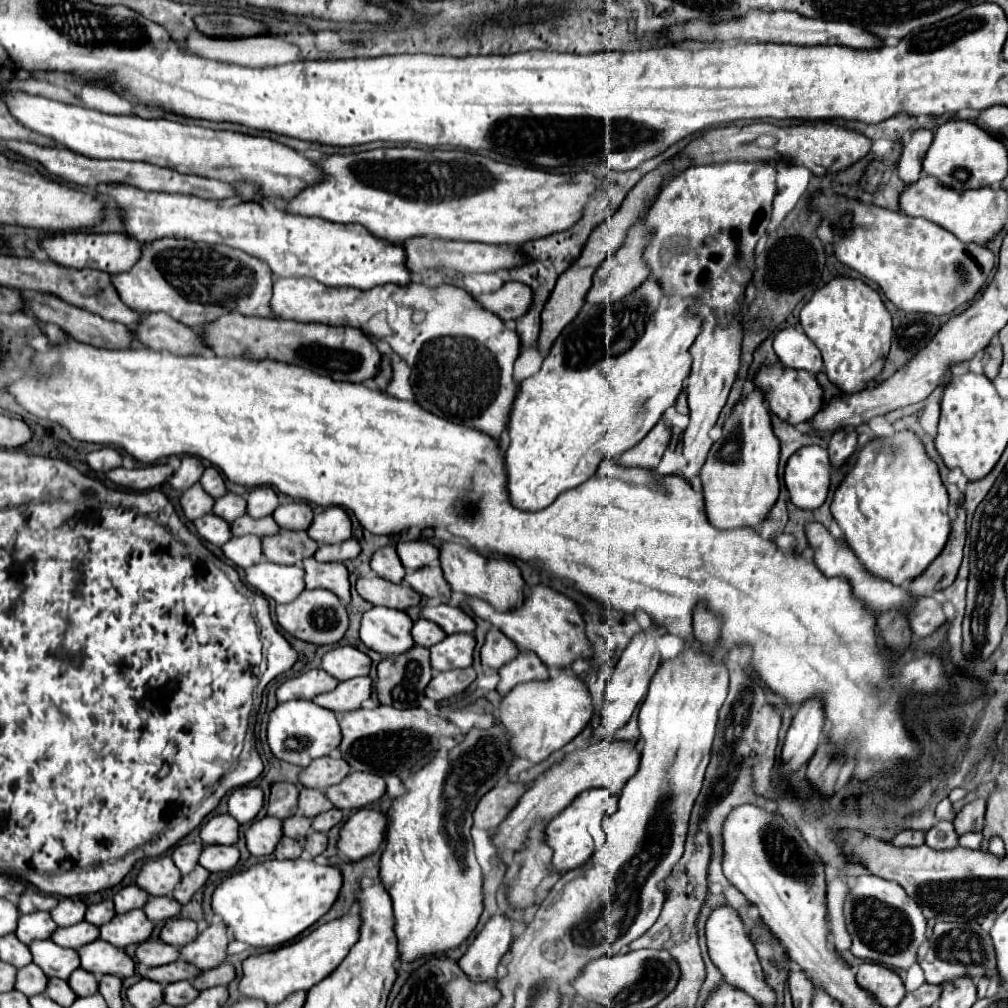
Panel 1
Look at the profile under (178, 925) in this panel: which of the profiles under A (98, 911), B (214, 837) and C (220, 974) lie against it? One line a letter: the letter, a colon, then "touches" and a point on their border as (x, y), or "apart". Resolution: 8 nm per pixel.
A: apart
B: apart
C: apart

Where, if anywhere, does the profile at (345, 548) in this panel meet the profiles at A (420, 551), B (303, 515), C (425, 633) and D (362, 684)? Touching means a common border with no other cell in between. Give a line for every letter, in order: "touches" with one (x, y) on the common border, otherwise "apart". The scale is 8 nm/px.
A: apart
B: apart
C: apart
D: apart

